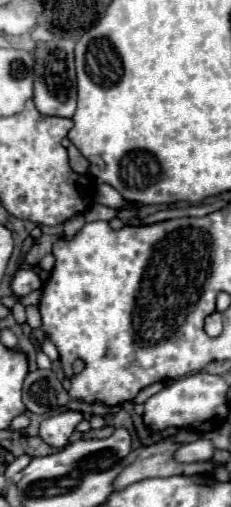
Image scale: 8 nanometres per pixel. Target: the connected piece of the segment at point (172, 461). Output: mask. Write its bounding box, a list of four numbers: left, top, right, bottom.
[114,437,212,489]

